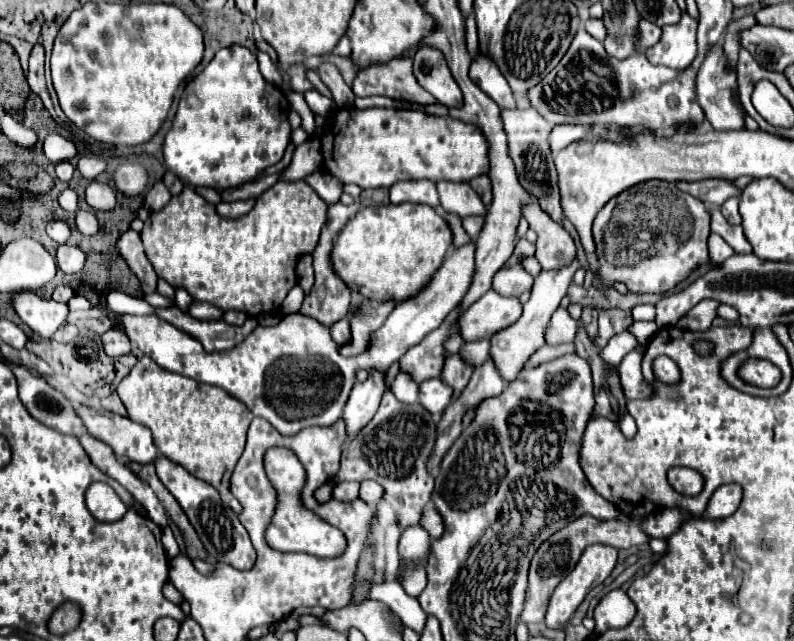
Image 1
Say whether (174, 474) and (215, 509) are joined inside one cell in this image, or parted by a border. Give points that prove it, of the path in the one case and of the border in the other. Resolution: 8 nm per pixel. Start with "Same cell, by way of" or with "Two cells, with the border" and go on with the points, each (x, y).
Same cell, by way of (200, 489), (215, 508)

